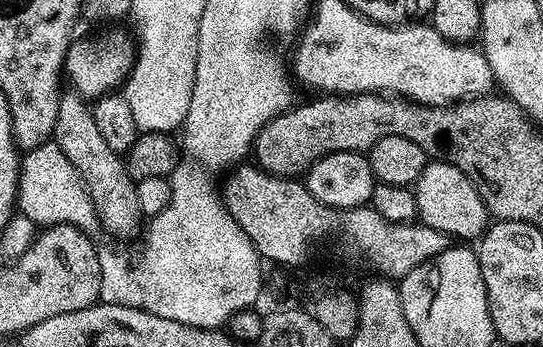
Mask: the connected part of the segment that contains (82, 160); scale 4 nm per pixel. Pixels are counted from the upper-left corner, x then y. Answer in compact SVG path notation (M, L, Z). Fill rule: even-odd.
M64 93L57 104L57 124L53 140L69 156L69 164L78 172L83 187L87 189L87 195L91 197L91 206L95 210L95 217L100 227L104 226L115 238L131 238L139 230L139 205L137 204L137 192L135 191L136 181L129 176L126 161L101 137L101 131L97 128L97 120L93 120L91 106L78 93Z

